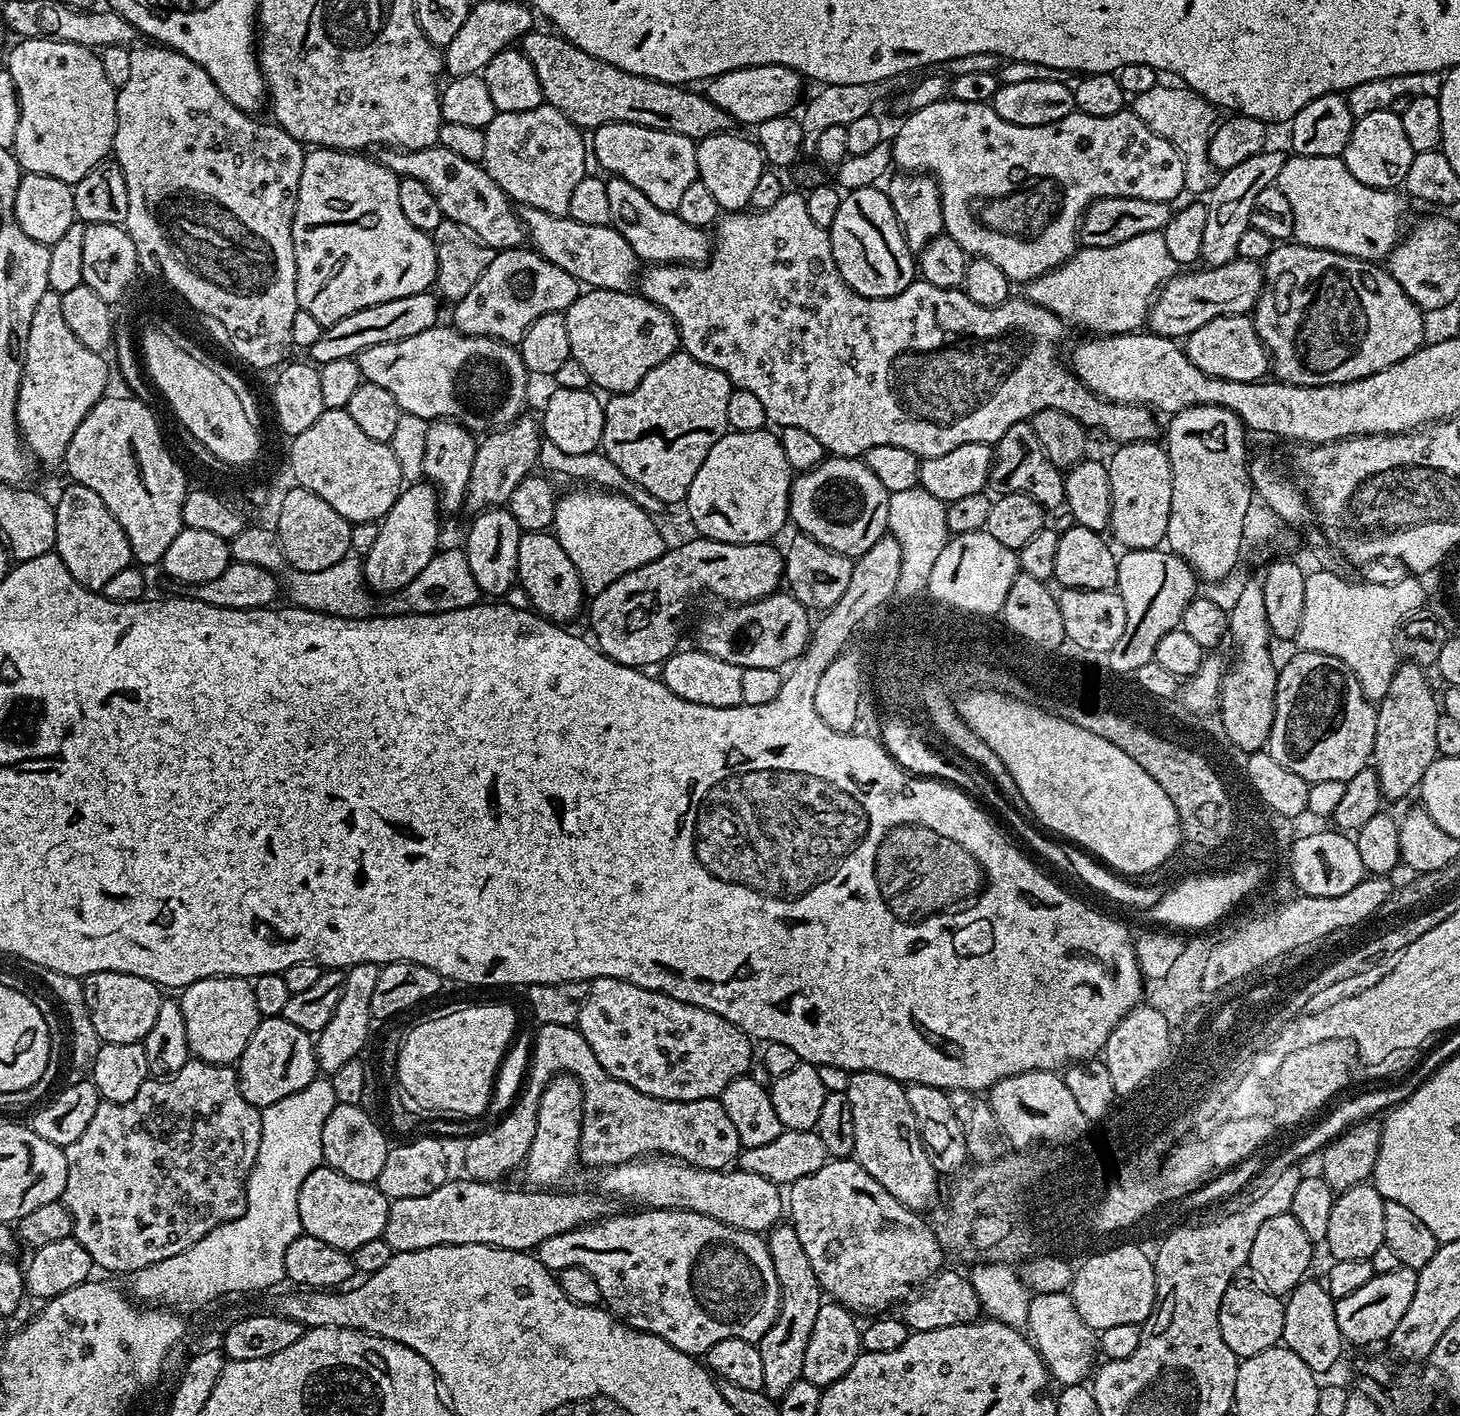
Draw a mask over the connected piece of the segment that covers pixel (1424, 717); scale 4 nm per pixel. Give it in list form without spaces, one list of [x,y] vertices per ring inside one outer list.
[[[1401,663],[1391,679],[1386,694],[1377,703],[1375,744],[1372,747],[1372,766],[1379,778],[1381,795],[1388,801],[1398,800],[1417,789],[1426,770],[1438,758],[1436,724],[1440,715],[1439,703],[1419,664]]]

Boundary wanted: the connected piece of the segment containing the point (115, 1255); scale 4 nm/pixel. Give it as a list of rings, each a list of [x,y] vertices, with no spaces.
[[[190,1058],[176,1076],[167,1078],[149,1078],[130,1098],[130,1102],[110,1104],[102,1102],[98,1110],[94,1110],[94,1118],[90,1118],[90,1126],[75,1142],[70,1142],[64,1150],[66,1158],[66,1186],[62,1203],[72,1216],[73,1228],[71,1235],[90,1254],[93,1265],[97,1269],[105,1268],[108,1272],[127,1274],[134,1270],[142,1270],[142,1266],[154,1266],[154,1262],[162,1262],[162,1258],[174,1258],[174,1254],[182,1254],[194,1242],[206,1238],[210,1230],[219,1224],[237,1220],[246,1210],[244,1190],[248,1186],[248,1176],[252,1173],[254,1162],[258,1158],[260,1145],[260,1113],[240,1093],[240,1077],[235,1067],[226,1064],[208,1064],[204,1060]]]

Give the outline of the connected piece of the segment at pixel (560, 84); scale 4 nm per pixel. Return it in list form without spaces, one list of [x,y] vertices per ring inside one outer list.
[[[539,30],[527,32],[522,37],[522,51],[524,57],[534,66],[534,74],[538,74],[538,82],[542,86],[545,101],[551,108],[558,109],[577,128],[595,130],[603,124],[637,124],[654,130],[666,130],[670,134],[682,134],[686,138],[699,142],[719,132],[729,131],[733,127],[732,116],[726,114],[726,110],[714,106],[707,95],[700,93],[699,96],[698,93],[691,92],[693,89],[688,86],[667,84],[661,80],[635,76],[586,54],[580,48],[575,48],[563,36],[548,32],[539,32]]]

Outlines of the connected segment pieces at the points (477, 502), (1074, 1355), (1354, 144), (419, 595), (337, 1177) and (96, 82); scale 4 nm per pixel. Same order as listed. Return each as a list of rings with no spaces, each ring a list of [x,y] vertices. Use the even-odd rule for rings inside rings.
[[[521,416],[513,424],[487,433],[476,447],[470,482],[467,483],[467,494],[464,495],[465,511],[479,514],[489,508],[505,505],[522,478],[533,471],[532,466],[540,454],[540,440],[542,444],[539,421],[527,416]]]
[[[1035,1293],[1029,1304],[1029,1316],[1027,1322],[1027,1331],[1031,1336],[1033,1345],[1044,1360],[1044,1365],[1049,1371],[1049,1375],[1058,1384],[1068,1387],[1070,1385],[1076,1385],[1085,1383],[1093,1373],[1096,1361],[1094,1362],[1094,1356],[1098,1354],[1098,1338],[1095,1331],[1088,1328],[1081,1320],[1081,1316],[1073,1308],[1072,1297],[1069,1293]]]
[[[1380,109],[1353,123],[1352,133],[1348,139],[1348,145],[1344,147],[1342,159],[1350,174],[1358,178],[1358,182],[1371,188],[1396,190],[1403,185],[1406,170],[1410,170],[1413,155],[1410,141],[1406,139],[1406,130],[1402,130],[1400,118],[1389,109]]]
[[[456,548],[437,551],[429,565],[413,581],[387,597],[383,611],[393,616],[437,616],[440,612],[462,610],[477,603],[478,589],[470,574],[467,555]]]
[[[321,1166],[309,1174],[302,1182],[302,1190],[298,1190],[298,1218],[307,1235],[351,1254],[358,1246],[383,1237],[389,1203],[375,1183],[354,1182],[333,1168]]]
[[[21,39],[12,48],[6,69],[13,76],[20,100],[14,159],[25,173],[46,175],[75,186],[94,165],[112,152],[112,139],[116,133],[117,89],[112,87],[110,78],[106,78],[99,55],[74,42]]]

